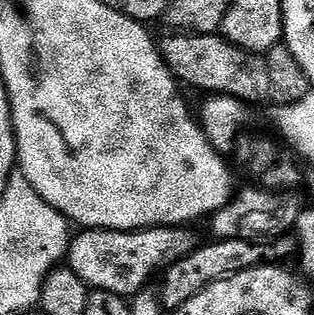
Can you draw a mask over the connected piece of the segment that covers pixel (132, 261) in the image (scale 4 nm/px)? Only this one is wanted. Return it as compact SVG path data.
M149 227L146 231L98 231L85 229L81 236L74 238L69 244L67 254L67 266L72 271L79 273L79 277L90 289L110 291L122 297L132 297L150 286L153 274L157 270L168 268L176 259L182 259L184 255L190 255L199 246L199 240L192 235L192 230L185 227Z

